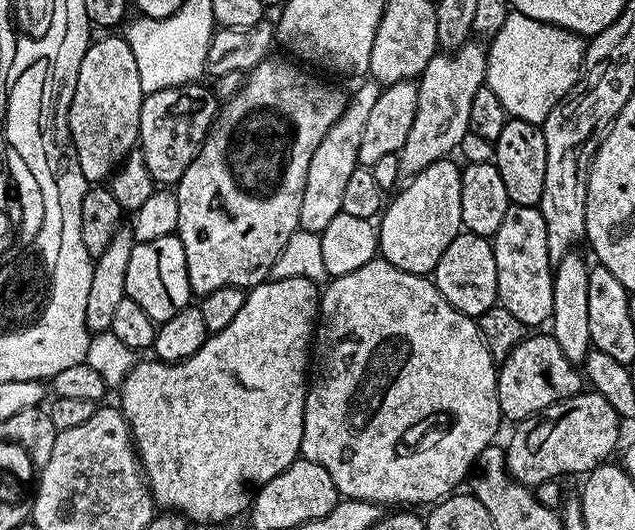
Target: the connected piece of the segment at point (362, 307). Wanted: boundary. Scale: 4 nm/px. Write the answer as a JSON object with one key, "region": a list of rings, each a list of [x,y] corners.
{"region":[[[382,259],[365,263],[365,267],[357,271],[349,271],[349,275],[334,278],[327,287],[324,293],[322,290],[317,301],[317,328],[313,333],[313,372],[309,377],[305,415],[301,418],[299,435],[302,456],[329,471],[329,479],[333,479],[339,496],[343,499],[373,501],[387,507],[427,507],[450,497],[462,486],[459,485],[462,481],[464,484],[468,480],[477,455],[481,455],[481,451],[485,451],[485,447],[489,447],[498,438],[495,436],[499,433],[499,421],[501,422],[497,399],[497,362],[489,355],[489,347],[485,347],[485,339],[476,318],[466,317],[464,313],[457,311],[457,307],[450,305],[430,276],[401,271],[401,267],[393,267],[393,263]]]}

